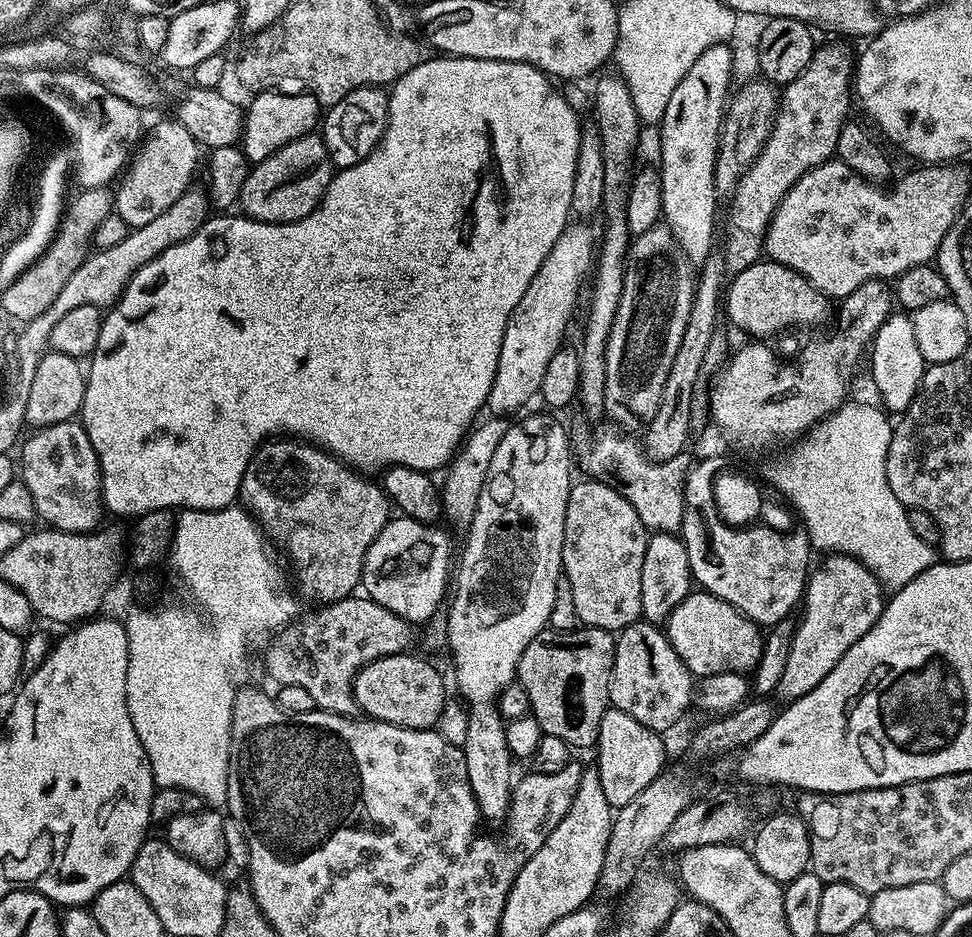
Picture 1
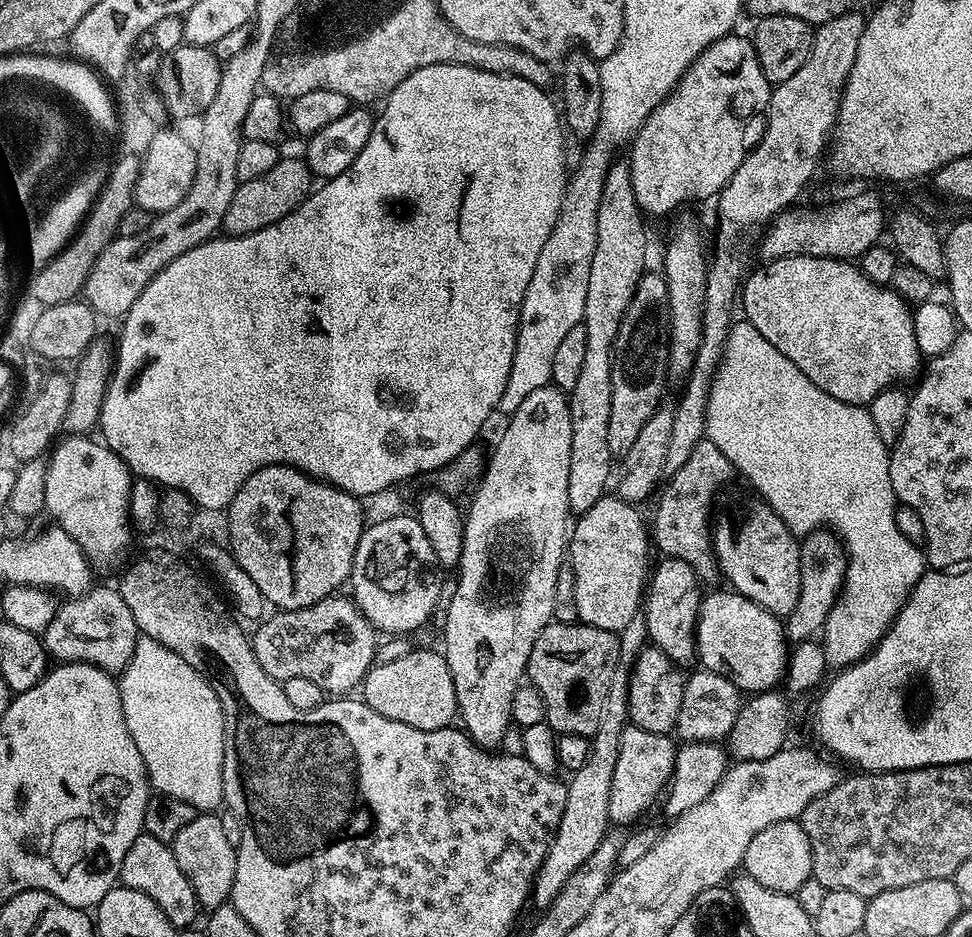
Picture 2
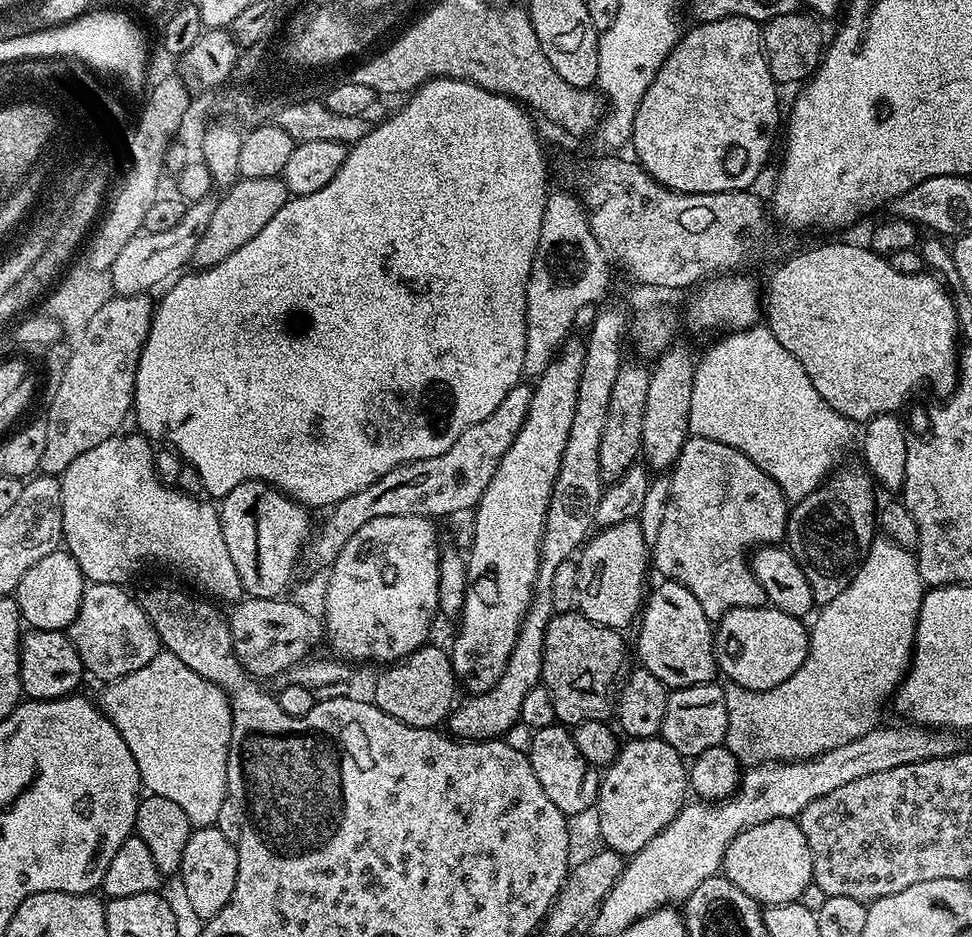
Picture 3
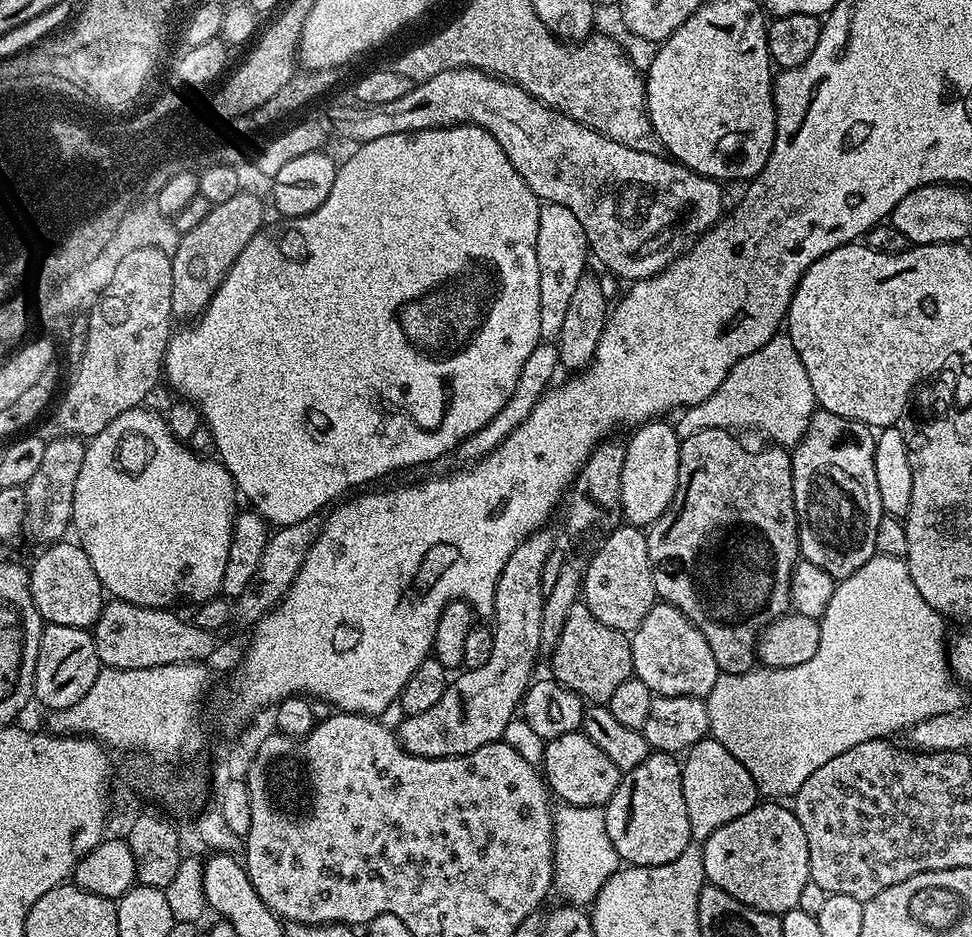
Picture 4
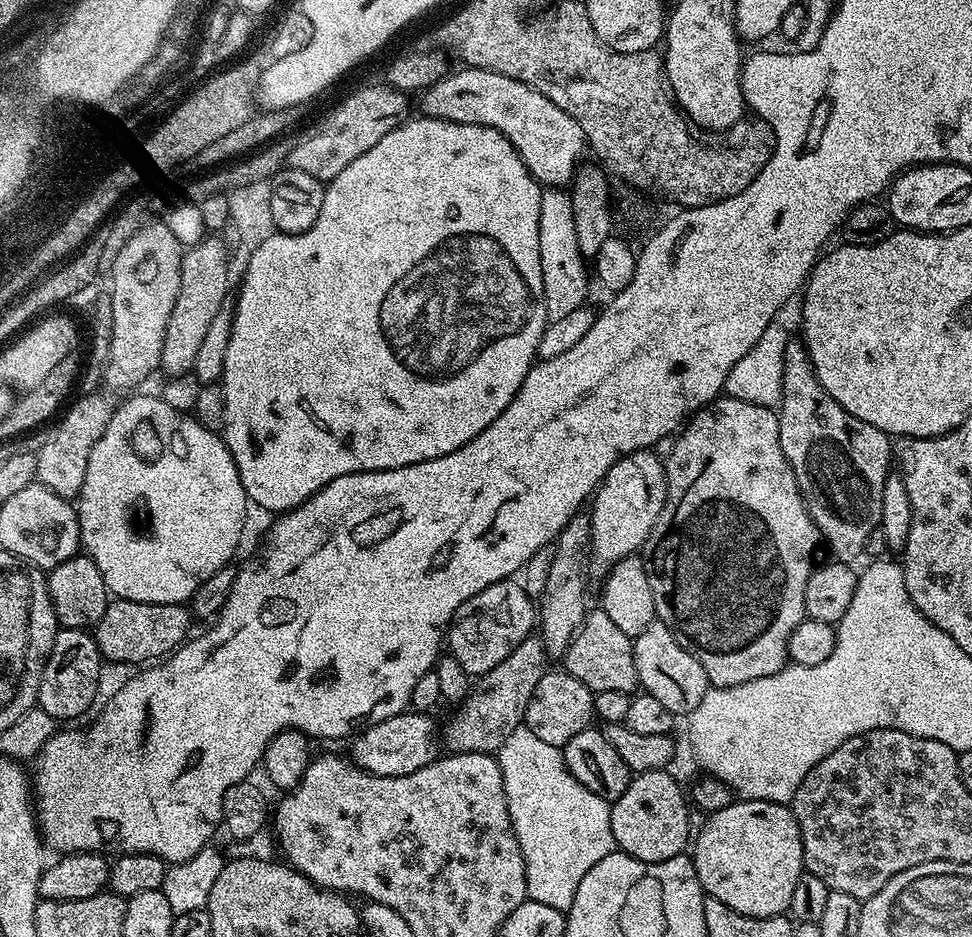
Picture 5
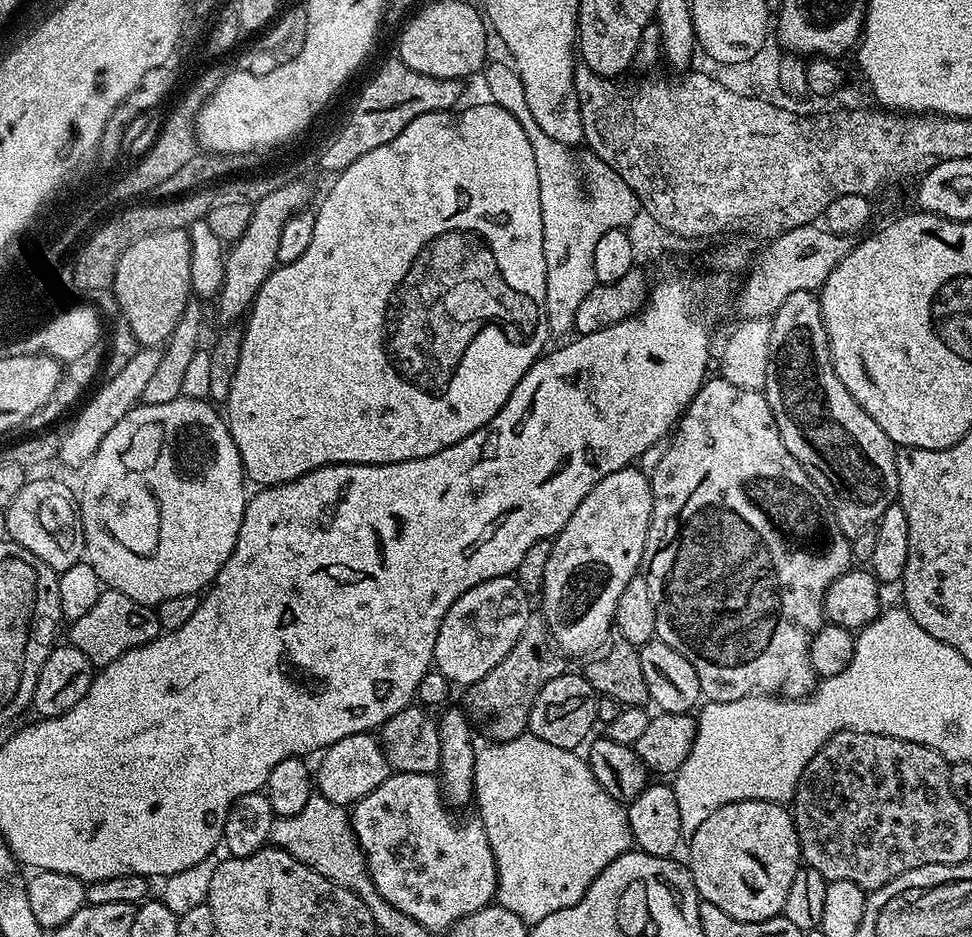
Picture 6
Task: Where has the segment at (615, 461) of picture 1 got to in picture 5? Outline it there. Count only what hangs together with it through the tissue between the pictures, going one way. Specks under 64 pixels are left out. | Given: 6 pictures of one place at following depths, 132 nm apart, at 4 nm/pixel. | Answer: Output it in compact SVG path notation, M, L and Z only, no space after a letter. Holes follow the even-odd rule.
M727 394L721 395L695 413L687 427L673 439L672 447L666 452L664 473L668 483L666 502L662 506L662 514L658 514L658 522L654 530L648 535L648 540L642 549L646 574L650 578L650 594L654 594L656 620L676 635L687 652L694 654L694 658L698 658L702 670L706 670L706 678L711 687L742 686L742 682L754 682L754 678L766 678L782 670L789 663L790 634L794 634L796 627L806 618L804 614L806 582L814 567L812 555L815 554L816 547L821 547L822 537L818 526L806 510L804 496L800 493L794 470L786 454L782 454L779 415L766 406L758 406L754 402L742 402Z

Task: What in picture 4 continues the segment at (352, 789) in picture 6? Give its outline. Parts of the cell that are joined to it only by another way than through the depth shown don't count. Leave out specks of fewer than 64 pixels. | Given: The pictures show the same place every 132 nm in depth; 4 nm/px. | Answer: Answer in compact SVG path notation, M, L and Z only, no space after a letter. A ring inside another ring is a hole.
M541 530L527 536L510 554L510 562L502 570L496 583L496 595L492 597L492 612L496 616L496 628L491 629L492 649L489 656L481 664L469 667L460 677L453 679L447 690L438 698L435 706L422 714L404 716L398 727L398 739L405 752L418 758L454 758L462 754L470 754L487 744L495 744L503 737L506 726L517 715L521 707L528 685L534 679L532 671L536 668L536 658L541 657L540 638L542 636L542 606L545 593L542 590L542 566L546 566L546 558L554 550L552 536L548 530Z

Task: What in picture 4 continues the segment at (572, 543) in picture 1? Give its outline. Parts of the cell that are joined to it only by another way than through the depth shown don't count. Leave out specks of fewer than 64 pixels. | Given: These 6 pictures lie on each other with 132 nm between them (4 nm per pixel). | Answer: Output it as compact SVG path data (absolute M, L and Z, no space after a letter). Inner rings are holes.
M616 526L600 544L600 549L587 561L582 585L582 603L598 618L598 622L613 630L636 632L642 626L642 618L650 614L658 597L652 567L647 535L636 526Z

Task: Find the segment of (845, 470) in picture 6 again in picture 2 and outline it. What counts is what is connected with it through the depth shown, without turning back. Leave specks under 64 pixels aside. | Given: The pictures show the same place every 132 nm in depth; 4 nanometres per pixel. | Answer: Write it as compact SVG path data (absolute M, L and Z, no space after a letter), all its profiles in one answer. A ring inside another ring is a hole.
M813 530L799 541L800 545L800 589L796 608L783 617L784 637L789 645L804 641L815 641L823 633L824 623L830 610L840 599L844 586L844 575L848 569L848 557L839 536L830 530Z

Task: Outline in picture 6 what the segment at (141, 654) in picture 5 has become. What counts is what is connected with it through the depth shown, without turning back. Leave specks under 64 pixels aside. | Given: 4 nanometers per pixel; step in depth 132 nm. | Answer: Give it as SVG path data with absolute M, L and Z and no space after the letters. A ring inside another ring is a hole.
M111 590L101 591L98 602L82 618L71 621L67 639L97 668L102 669L114 662L131 648L140 648L161 635L162 629L156 617L155 607L147 604L135 604L126 594Z

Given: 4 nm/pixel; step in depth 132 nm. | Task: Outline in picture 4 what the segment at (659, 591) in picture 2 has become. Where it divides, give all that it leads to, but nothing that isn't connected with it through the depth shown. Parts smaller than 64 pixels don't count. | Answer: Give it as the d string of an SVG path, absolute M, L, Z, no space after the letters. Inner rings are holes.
M663 602L652 605L650 614L642 618L642 626L631 633L632 671L652 693L658 696L698 696L706 698L714 690L714 682L722 675L706 646L706 638L674 606Z

